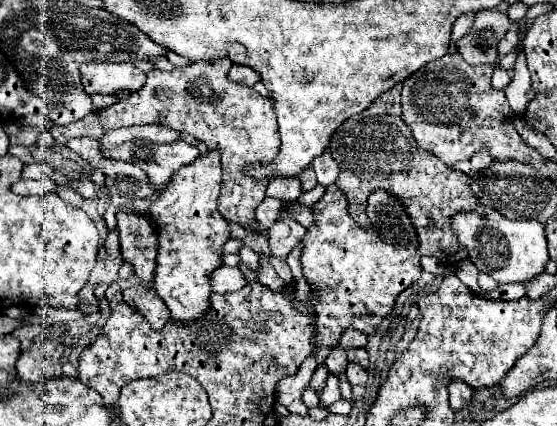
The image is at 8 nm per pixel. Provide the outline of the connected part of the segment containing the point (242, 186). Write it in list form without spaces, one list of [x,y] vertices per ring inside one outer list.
[[[221,58],[215,62],[193,62],[189,66],[175,68],[173,72],[153,70],[147,74],[145,88],[131,92],[129,98],[117,100],[113,106],[95,110],[67,126],[53,126],[51,136],[57,144],[67,144],[71,138],[101,138],[109,130],[139,124],[163,124],[173,130],[187,132],[205,142],[209,150],[217,150],[221,154],[223,180],[221,196],[217,200],[219,212],[229,222],[253,224],[253,208],[257,208],[257,204],[265,198],[267,180],[265,184],[261,184],[261,180],[249,180],[243,166],[273,160],[279,152],[279,132],[273,116],[273,102],[257,96],[251,88],[229,84],[229,68],[231,62]]]

